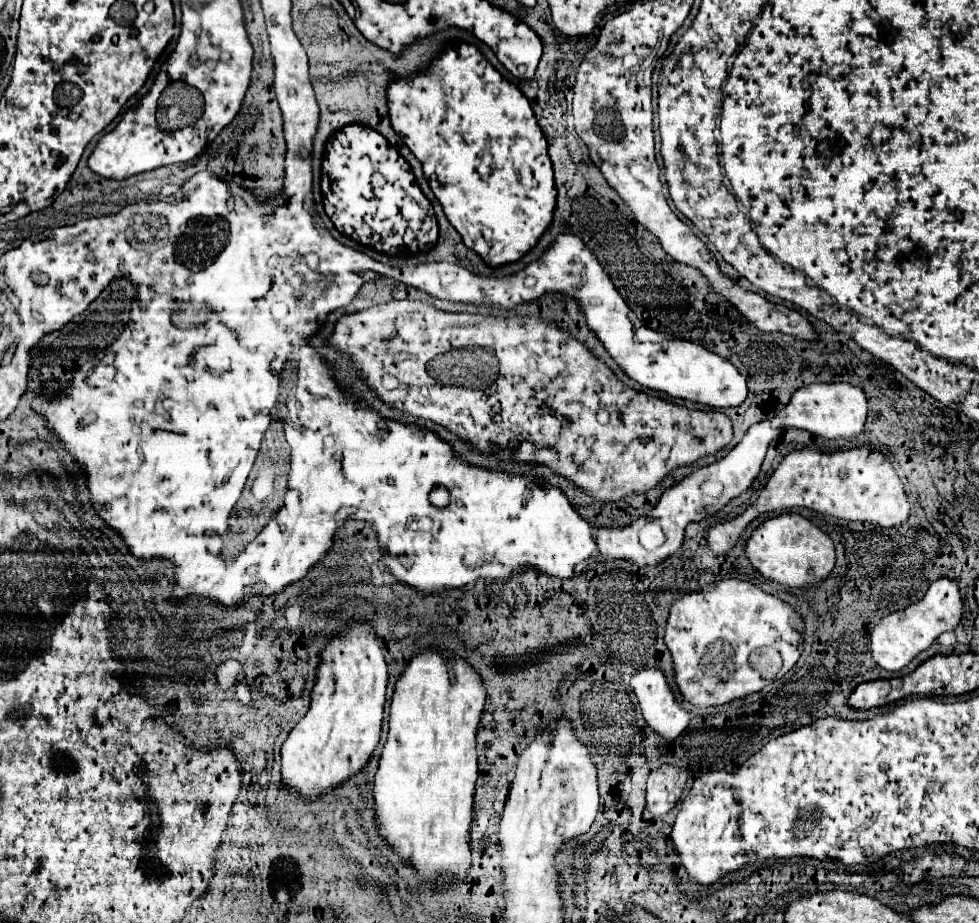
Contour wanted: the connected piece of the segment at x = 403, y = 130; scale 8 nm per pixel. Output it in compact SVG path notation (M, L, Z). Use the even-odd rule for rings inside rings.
M455 41L455 45L445 45L439 51L439 55L429 65L421 67L413 77L391 79L391 83L387 85L387 105L389 105L389 119L391 119L391 125L395 127L395 133L403 139L403 143L421 161L423 173L427 177L427 183L429 183L431 191L435 193L435 197L443 205L443 211L445 211L447 219L459 231L463 243L469 249L473 249L477 255L481 255L483 261L487 261L491 267L499 267L503 263L517 261L521 255L525 255L537 243L541 233L549 227L549 223L553 219L553 207L555 207L557 191L555 191L555 183L553 183L553 169L551 169L551 161L549 161L549 155L547 155L545 135L541 133L541 129L537 125L537 119L533 115L533 109L531 109L527 97L519 91L519 87L509 83L507 79L503 79L475 45Z

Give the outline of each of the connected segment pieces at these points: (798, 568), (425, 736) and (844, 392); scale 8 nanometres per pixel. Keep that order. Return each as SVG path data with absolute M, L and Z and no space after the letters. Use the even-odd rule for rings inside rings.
M781 513L765 519L745 541L745 555L763 577L791 589L819 585L835 565L835 547L829 535L825 535L809 519L795 513Z
M431 647L413 655L395 683L389 709L389 735L379 757L373 795L381 833L387 837L387 843L401 853L403 859L409 859L419 869L421 879L429 881L439 873L465 877L471 865L469 825L473 789L477 781L475 737L481 725L485 701L487 689L481 673L465 659L455 661L455 665L445 663L445 659Z
M813 383L793 393L789 405L785 407L783 417L787 417L787 427L805 429L825 439L837 437L849 439L857 435L865 425L867 397L861 387L855 387L851 383Z

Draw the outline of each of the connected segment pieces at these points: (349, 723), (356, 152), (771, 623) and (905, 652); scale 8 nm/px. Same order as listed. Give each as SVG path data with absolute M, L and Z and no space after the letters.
M365 621L345 625L339 635L325 643L311 691L311 707L283 743L283 783L311 801L367 765L381 735L385 687L387 663L375 629Z
M363 125L343 127L327 141L321 175L325 213L343 235L385 255L413 255L437 241L437 223L429 199L417 185L407 161L383 135Z
M729 577L729 579L721 579L719 583L705 585L699 591L685 593L681 599L673 603L665 629L665 645L673 655L675 681L683 697L697 707L711 707L761 691L767 685L767 681L759 675L759 671L755 671L749 665L749 655L759 647L777 649L783 659L781 673L787 673L803 653L803 633L805 633L805 621L801 613L793 609L793 605L789 605L787 601L775 595L761 591L749 581Z
M941 579L929 585L925 597L903 611L889 613L875 625L871 633L871 655L873 661L885 671L899 671L911 663L911 659L925 651L941 633L951 631L959 625L963 615L963 601L957 585L951 579Z

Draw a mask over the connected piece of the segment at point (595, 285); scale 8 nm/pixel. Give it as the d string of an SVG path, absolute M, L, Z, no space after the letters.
M559 233L559 237L543 251L539 261L533 261L523 271L505 277L481 277L465 267L455 267L449 263L419 263L393 267L393 279L423 289L439 299L485 303L499 309L513 309L523 301L539 299L545 291L559 291L575 297L581 303L583 311L587 313L587 325L597 333L619 367L639 385L719 409L741 405L747 397L745 377L725 357L705 349L699 343L677 339L643 325L632 309L627 307L621 293L615 291L611 277L607 271L603 271L601 263L595 259L595 253L579 237Z

